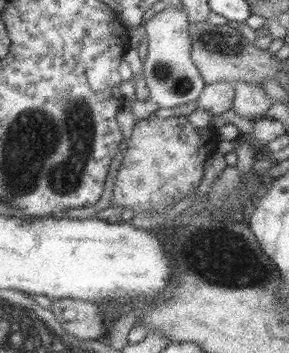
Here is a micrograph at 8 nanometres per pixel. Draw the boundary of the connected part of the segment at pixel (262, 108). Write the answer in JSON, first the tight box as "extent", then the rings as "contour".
{"extent":[233,82,273,122],"contour":[[[236,82],[233,109],[237,115],[249,119],[252,122],[261,120],[261,116],[273,105],[273,101],[268,97],[260,85]]]}

